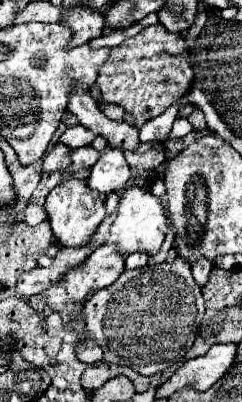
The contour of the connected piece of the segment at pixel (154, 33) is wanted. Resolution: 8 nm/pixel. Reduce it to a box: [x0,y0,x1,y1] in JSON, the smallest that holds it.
[97,24,197,128]

